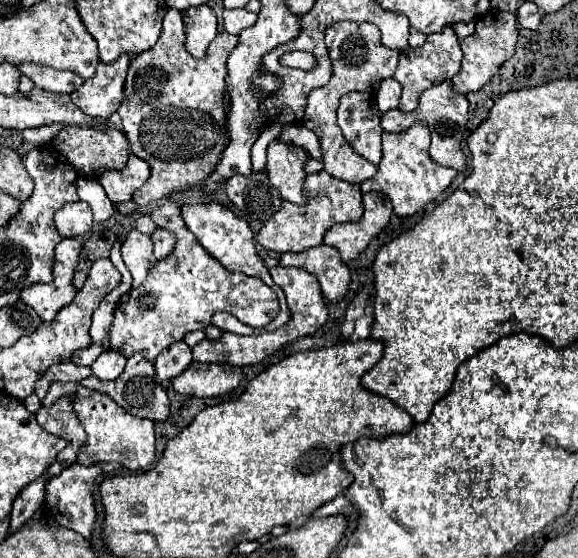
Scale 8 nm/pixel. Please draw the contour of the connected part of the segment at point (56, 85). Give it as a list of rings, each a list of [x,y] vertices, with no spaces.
[[[19,64],[21,74],[31,78],[37,88],[51,90],[51,92],[65,92],[71,94],[79,86],[85,84],[85,78],[79,74],[73,74],[69,70],[53,70],[53,68],[43,68],[39,64]]]

